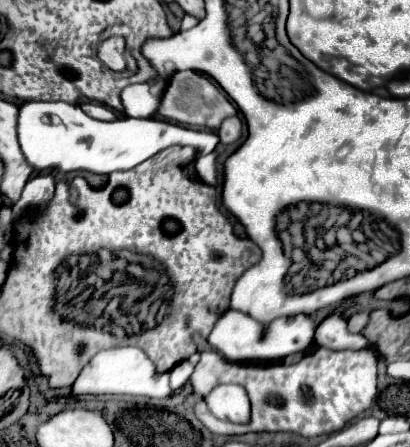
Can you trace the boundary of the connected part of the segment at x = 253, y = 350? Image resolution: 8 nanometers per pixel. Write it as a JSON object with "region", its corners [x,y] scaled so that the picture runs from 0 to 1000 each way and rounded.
{"region":[[[556,691],[532,714],[532,723],[522,727],[522,736],[507,754],[507,767],[561,808],[644,805],[668,810],[680,803],[688,805],[702,794],[712,794],[712,790],[746,785],[766,763],[766,740],[771,740],[771,727],[746,705],[683,709],[683,714],[668,714],[663,723],[654,723],[654,727],[639,727],[600,700]]]}

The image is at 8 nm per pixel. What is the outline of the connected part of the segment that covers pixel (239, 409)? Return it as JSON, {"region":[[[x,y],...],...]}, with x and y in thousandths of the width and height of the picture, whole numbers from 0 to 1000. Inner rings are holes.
{"region":[[[537,861],[498,897],[532,937],[566,946],[600,946],[610,937],[610,897],[595,866]]]}

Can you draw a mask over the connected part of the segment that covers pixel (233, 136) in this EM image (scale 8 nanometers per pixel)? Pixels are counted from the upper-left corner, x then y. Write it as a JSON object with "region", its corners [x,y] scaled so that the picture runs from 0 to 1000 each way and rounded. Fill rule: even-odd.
{"region":[[[556,262],[532,289],[532,306],[546,324],[561,324],[590,306],[590,271],[580,262]]]}

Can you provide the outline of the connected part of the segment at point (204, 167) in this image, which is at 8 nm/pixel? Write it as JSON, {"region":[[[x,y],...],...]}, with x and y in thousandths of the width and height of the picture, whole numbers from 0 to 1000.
{"region":[[[527,342],[483,351],[478,356],[478,383],[483,383],[483,391],[493,396],[498,409],[527,414],[527,396],[532,396],[532,383],[527,383]]]}

